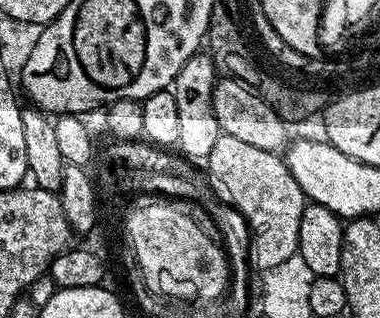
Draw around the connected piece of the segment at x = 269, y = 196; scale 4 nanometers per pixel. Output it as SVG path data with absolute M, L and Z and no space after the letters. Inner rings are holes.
M220 133L206 160L206 177L217 198L230 204L248 224L250 262L260 270L272 270L288 262L298 250L298 228L306 205L304 193L288 171L287 161L279 153L263 151Z

